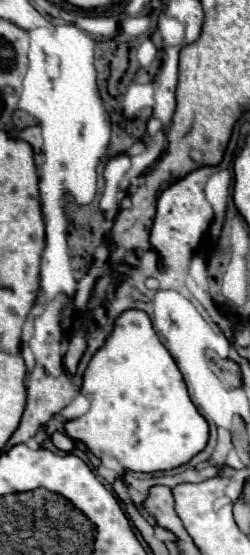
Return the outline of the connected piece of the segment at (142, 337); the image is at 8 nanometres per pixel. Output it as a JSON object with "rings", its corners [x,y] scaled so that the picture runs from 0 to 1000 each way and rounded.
{"rings":[[[524,557],[476,568],[452,600],[420,614],[420,622],[372,640],[332,676],[324,708],[356,719],[364,733],[316,755],[268,759],[260,780],[300,795],[332,795],[388,823],[412,816],[452,820],[516,849],[564,849],[564,852],[676,849],[716,838],[740,838],[828,802],[836,766],[796,748],[788,733],[764,726],[732,676],[708,665],[676,632],[652,625],[580,560]]]}

